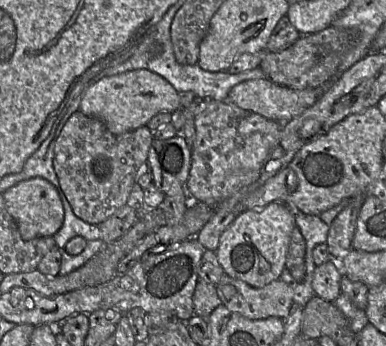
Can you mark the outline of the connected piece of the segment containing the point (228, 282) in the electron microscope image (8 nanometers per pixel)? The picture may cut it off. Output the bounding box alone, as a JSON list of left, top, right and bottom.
[215,274,294,319]

